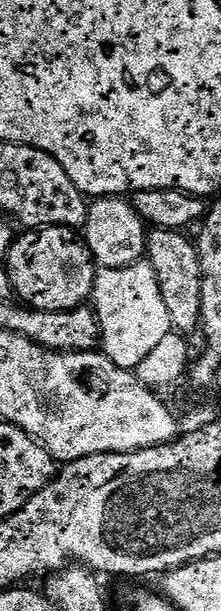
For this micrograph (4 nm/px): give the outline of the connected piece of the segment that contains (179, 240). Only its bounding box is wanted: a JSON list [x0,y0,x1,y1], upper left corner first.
[146,228,200,338]

